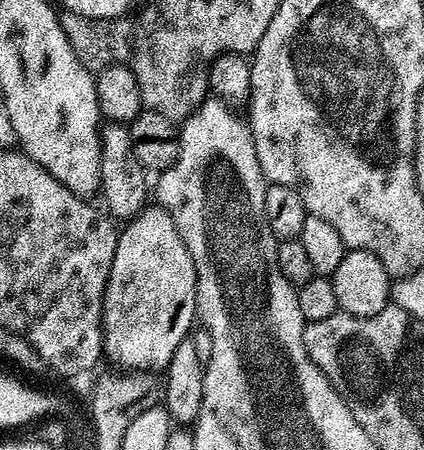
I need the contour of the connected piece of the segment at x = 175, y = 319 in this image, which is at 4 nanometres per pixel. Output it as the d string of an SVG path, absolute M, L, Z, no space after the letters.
M149 204L125 225L128 226L119 230L114 263L104 288L104 306L100 312L104 332L102 353L112 364L109 366L120 371L163 371L168 368L174 351L178 351L178 343L189 336L197 320L194 263L190 251L186 251L186 243L182 243L182 235L174 227L174 219L159 205Z

